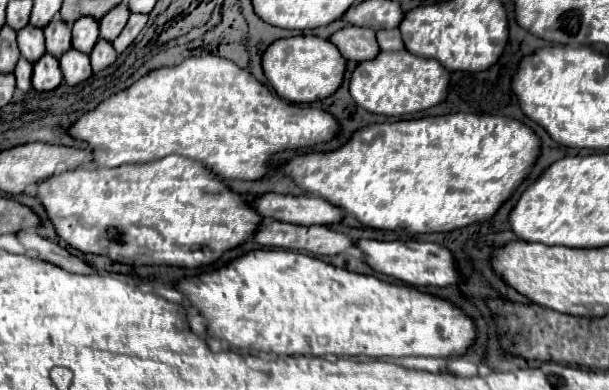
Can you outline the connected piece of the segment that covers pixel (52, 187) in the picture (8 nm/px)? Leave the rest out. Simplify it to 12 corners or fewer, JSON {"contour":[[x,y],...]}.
{"contour":[[200,161],[80,167],[36,189],[124,265],[206,267],[264,223]]}

